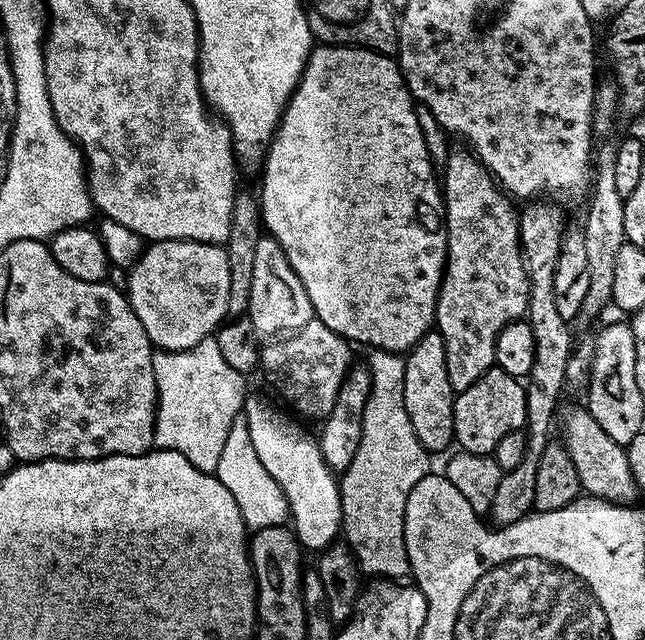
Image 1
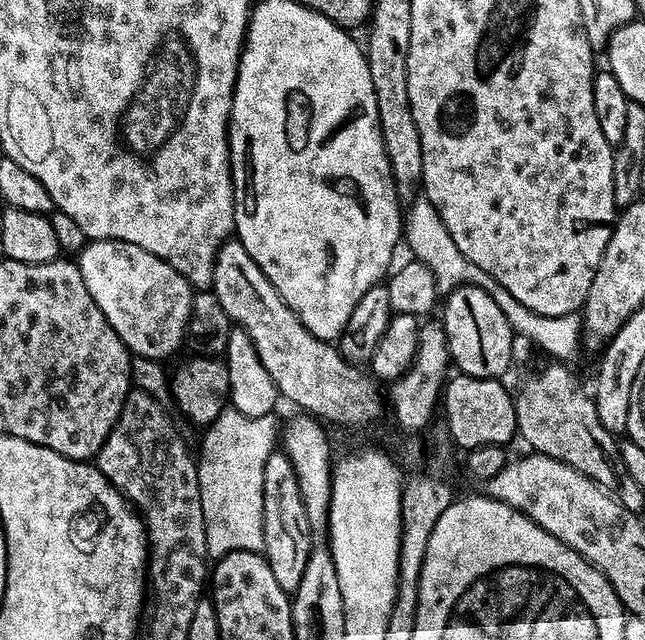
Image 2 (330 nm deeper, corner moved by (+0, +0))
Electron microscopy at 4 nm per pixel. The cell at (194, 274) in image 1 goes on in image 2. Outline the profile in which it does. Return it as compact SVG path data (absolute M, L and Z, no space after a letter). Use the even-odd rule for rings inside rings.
M88 240L78 253L78 267L90 298L94 298L98 310L106 314L106 322L110 322L113 330L120 335L129 353L160 362L164 360L163 356L170 355L179 344L185 343L194 289L166 262L130 242Z

